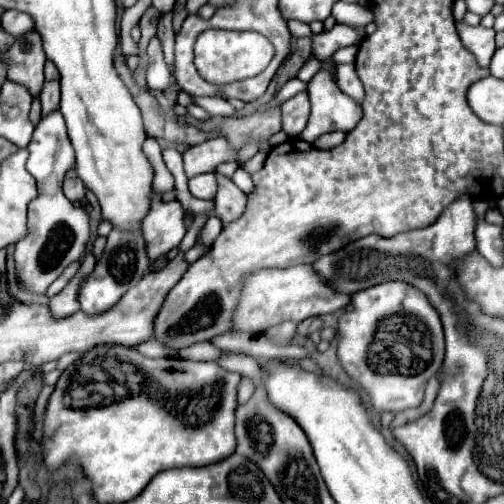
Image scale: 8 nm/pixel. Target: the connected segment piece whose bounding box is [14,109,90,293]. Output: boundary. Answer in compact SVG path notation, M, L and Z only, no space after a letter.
M58 109L56 113L42 117L36 125L28 151L30 157L26 169L38 183L38 197L28 207L28 231L16 243L14 259L20 283L34 293L44 293L66 265L82 259L90 239L89 214L83 206L72 205L72 201L68 201L62 193L64 175L76 167L76 153L66 135L64 117Z

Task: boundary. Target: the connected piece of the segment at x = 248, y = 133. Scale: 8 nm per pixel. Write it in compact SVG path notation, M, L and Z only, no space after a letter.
M280 109L254 113L248 117L212 117L208 121L186 117L186 121L204 133L220 133L230 141L234 149L242 149L250 141L256 141L260 147L260 153L264 155L270 151L270 143L268 143L270 135L282 131Z

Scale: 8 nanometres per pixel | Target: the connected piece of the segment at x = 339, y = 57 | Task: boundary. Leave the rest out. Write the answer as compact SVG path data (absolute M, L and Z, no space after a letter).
M342 47L342 49L338 49L338 51L332 55L332 59L334 59L336 63L354 63L356 51L358 51L358 47Z

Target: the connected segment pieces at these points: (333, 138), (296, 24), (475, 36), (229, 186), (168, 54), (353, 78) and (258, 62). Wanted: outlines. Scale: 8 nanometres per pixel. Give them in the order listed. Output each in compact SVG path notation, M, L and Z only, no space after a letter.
M342 131L326 133L323 134L322 137L318 137L313 145L322 150L332 149L338 147L338 145L344 141L344 137L346 137L346 133L342 133Z
M288 21L288 29L294 37L306 37L306 35L312 35L310 31L310 25L308 23L302 23L302 21Z
M456 23L456 29L458 29L458 35L464 43L464 47L476 57L478 65L480 67L488 67L490 65L490 59L496 51L496 45L494 45L494 29L486 29L482 25L478 27L470 27L466 23Z
M214 171L216 181L218 181L218 193L216 193L216 207L214 213L222 219L224 225L228 225L230 221L238 219L246 207L246 195L232 183L232 179L228 179L226 175Z
M164 13L160 17L160 23L158 23L158 39L162 41L162 49L164 49L164 61L170 69L170 75L176 83L176 77L174 77L174 69L172 69L172 61L174 61L174 29L172 29L172 13Z
M339 64L338 65L338 87L350 95L352 99L356 99L358 103L364 97L364 87L362 81L358 77L354 64Z
M208 29L200 33L200 37L196 39L194 53L196 53L194 65L202 79L210 83L232 83L232 81L248 79L262 73L272 59L272 45L264 41L260 33L254 33L254 31Z

